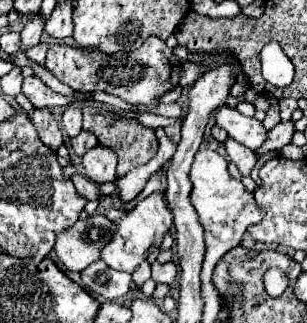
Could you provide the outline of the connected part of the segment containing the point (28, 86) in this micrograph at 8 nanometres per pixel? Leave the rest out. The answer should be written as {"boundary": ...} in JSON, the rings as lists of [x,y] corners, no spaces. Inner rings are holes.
{"boundary":[[[29,76],[23,80],[23,94],[31,100],[33,108],[61,108],[75,102],[75,98],[53,92],[35,76]]]}

